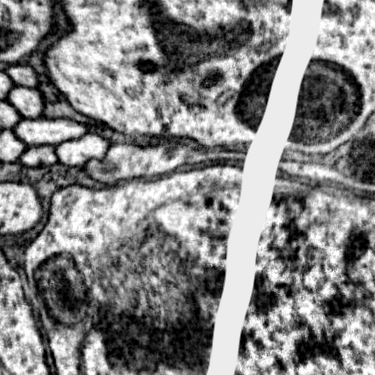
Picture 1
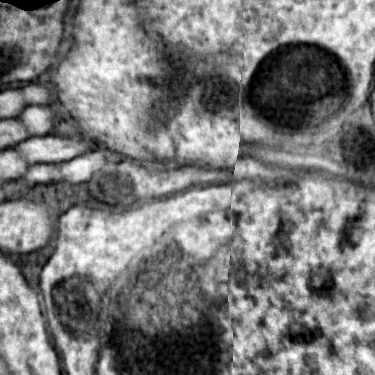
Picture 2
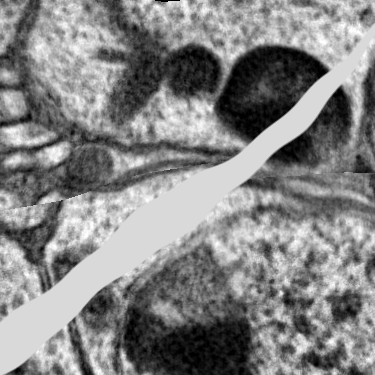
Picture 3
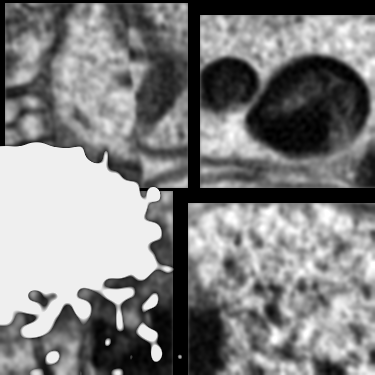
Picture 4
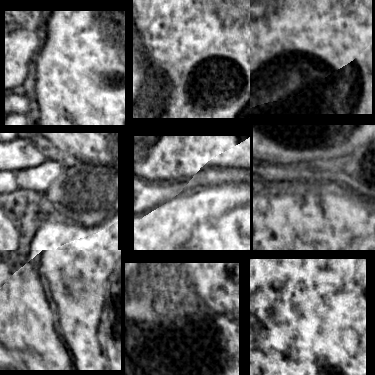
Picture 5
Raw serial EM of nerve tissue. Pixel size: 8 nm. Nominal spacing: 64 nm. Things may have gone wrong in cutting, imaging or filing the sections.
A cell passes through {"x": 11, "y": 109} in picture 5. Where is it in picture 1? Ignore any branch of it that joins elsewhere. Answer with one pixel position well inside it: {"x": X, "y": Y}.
{"x": 24, "y": 76}

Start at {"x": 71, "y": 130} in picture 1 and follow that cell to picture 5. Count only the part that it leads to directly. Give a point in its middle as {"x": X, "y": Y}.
{"x": 19, "y": 155}

